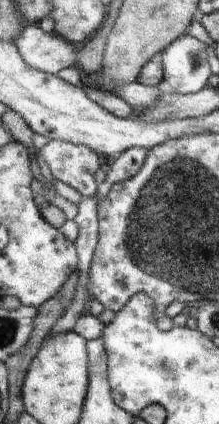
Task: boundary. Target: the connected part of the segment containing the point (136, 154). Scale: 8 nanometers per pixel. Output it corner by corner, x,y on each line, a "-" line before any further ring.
132,147
130,150
123,151
120,157
111,159
110,171
96,191
96,201
102,201
104,197
108,197
108,192
114,183
126,181
138,174
146,163
148,153
146,147

